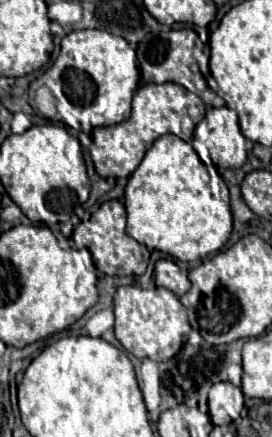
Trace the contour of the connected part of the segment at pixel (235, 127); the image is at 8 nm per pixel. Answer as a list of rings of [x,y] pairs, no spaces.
[[[209,107],[205,121],[211,129],[211,135],[205,143],[213,163],[217,167],[239,169],[247,161],[247,139],[239,129],[237,113],[229,107]]]

